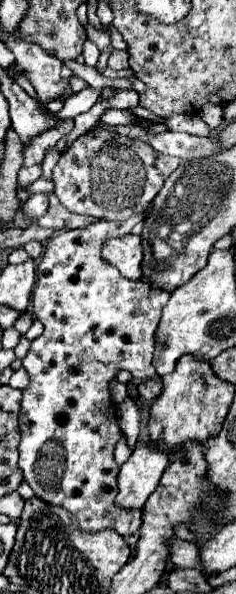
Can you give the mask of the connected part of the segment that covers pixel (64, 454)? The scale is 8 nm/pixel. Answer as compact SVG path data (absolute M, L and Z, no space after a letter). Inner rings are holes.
M134 214L132 218L124 220L124 222L106 222L102 220L102 224L90 224L86 228L76 228L76 230L62 230L56 232L54 238L46 240L46 252L44 256L38 260L36 264L36 284L34 284L34 294L32 294L32 314L44 324L44 332L30 342L30 350L26 354L26 358L22 360L22 368L28 372L30 376L30 384L26 386L26 390L22 390L22 404L20 404L20 416L18 416L18 424L20 424L20 470L24 476L24 482L30 484L30 488L34 490L36 498L42 498L42 502L50 502L52 506L62 506L66 510L70 510L70 514L74 514L74 518L78 520L78 530L86 530L86 532L98 532L98 530L106 530L106 528L114 528L120 536L130 536L132 532L136 532L142 524L142 512L140 510L122 510L114 504L114 496L118 494L118 484L116 484L116 476L118 476L118 464L114 462L114 448L120 440L120 428L118 428L116 407L113 406L108 384L114 380L114 376L120 370L128 370L130 374L136 376L136 380L146 380L146 378L154 378L154 366L152 366L152 354L154 354L154 330L158 326L160 320L160 312L162 306L168 302L170 292L164 290L154 290L154 286L150 286L150 282L146 280L128 280L120 274L118 268L114 268L112 264L108 264L102 258L102 246L106 242L106 238L122 238L126 234L132 232L132 228L142 222L144 216L142 214Z

